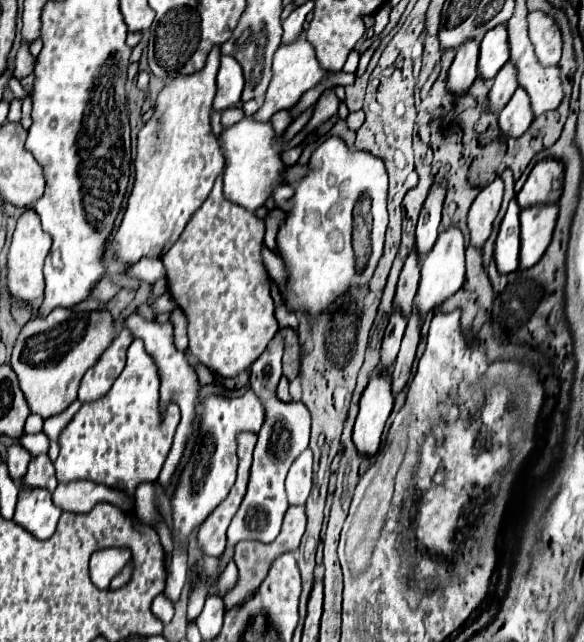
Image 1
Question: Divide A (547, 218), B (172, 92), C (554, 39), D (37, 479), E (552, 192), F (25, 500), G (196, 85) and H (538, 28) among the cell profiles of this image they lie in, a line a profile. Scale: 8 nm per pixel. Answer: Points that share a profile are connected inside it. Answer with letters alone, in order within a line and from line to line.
A
B G
C H
D
E
F

